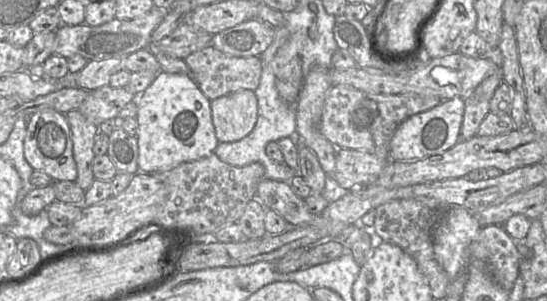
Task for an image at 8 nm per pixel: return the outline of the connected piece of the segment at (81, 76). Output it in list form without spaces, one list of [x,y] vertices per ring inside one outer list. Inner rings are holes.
[[[124,58],[91,60],[76,73],[76,86],[91,91],[109,84],[112,74],[123,69]]]

